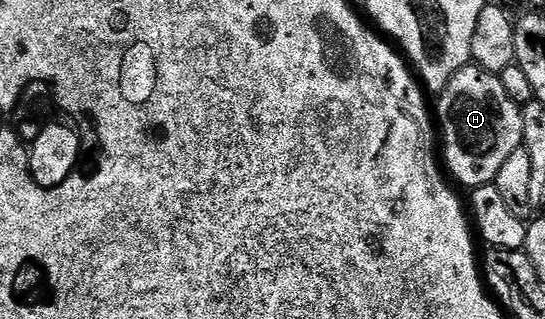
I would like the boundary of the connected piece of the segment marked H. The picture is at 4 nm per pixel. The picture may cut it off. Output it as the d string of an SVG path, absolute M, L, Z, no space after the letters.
M474 63L461 67L461 71L449 79L443 92L438 94L437 101L437 125L441 130L441 153L445 158L446 172L452 178L455 176L461 184L467 185L468 190L492 184L505 159L509 159L509 155L522 146L521 106L509 99L505 87L501 87L499 76Z

